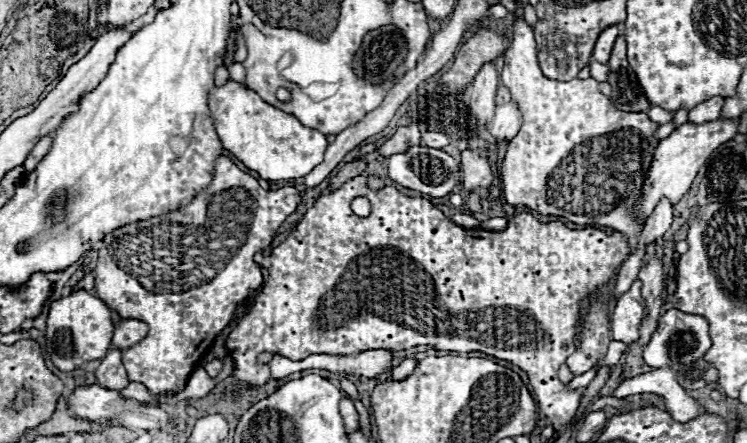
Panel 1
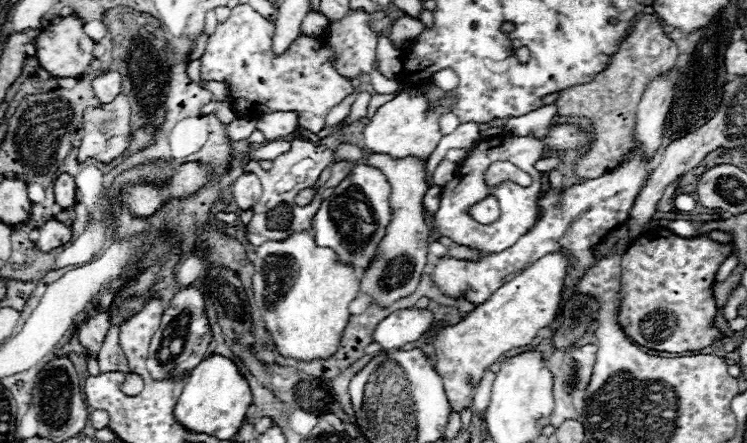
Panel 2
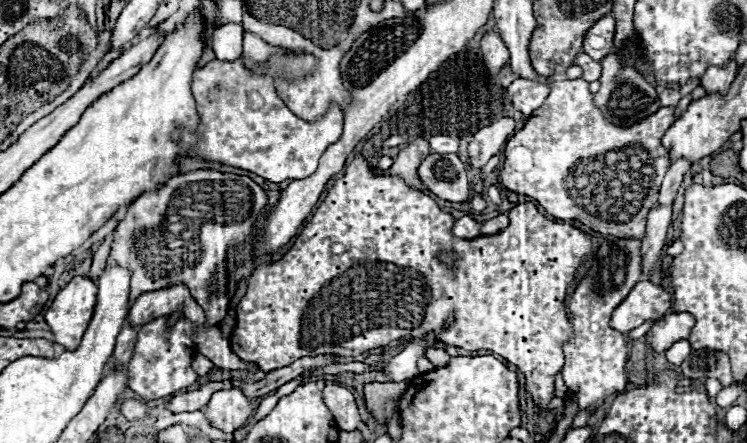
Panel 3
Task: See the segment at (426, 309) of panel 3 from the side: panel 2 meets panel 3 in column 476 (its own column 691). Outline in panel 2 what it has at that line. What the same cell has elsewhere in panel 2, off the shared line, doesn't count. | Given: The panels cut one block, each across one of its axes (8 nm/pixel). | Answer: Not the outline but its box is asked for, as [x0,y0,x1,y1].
[618,230,730,352]

